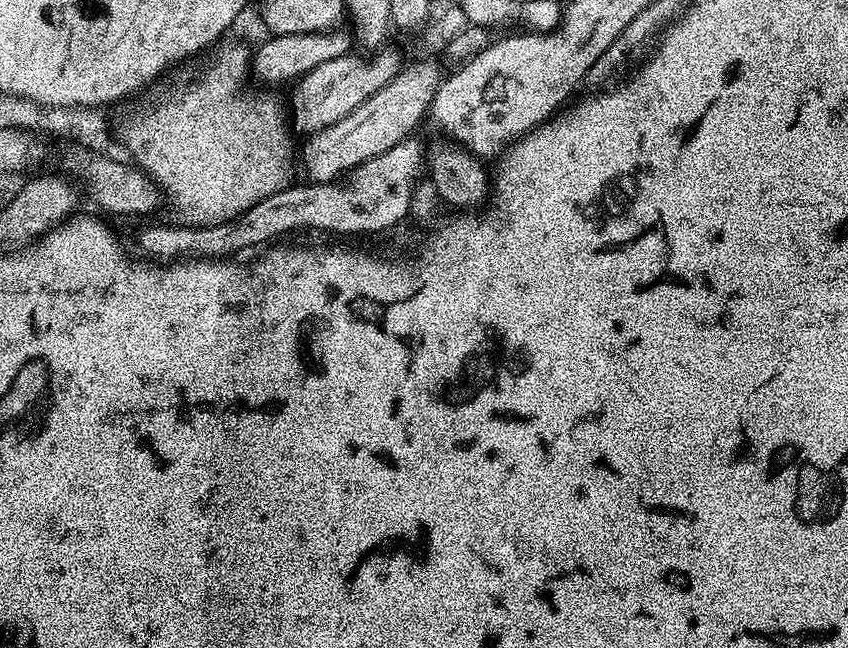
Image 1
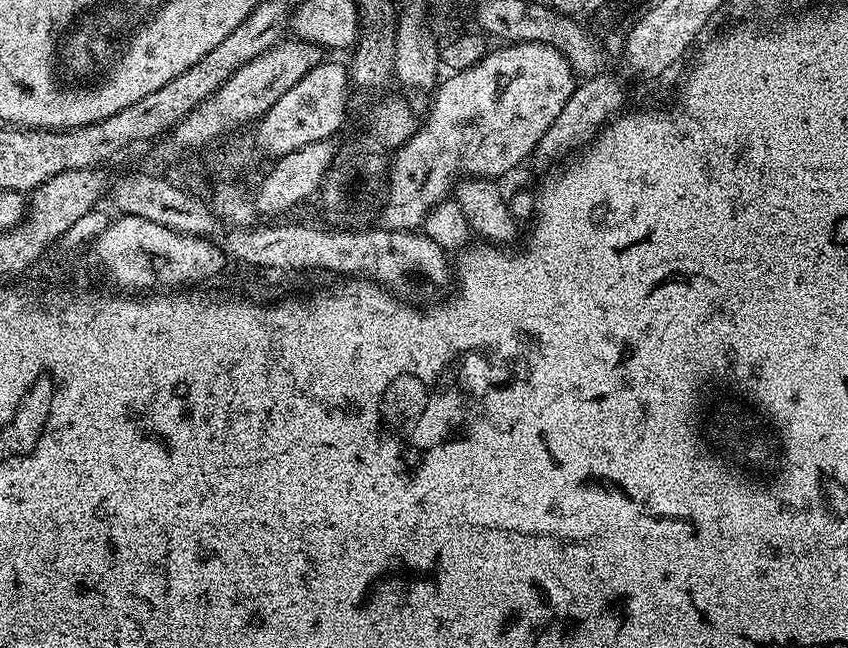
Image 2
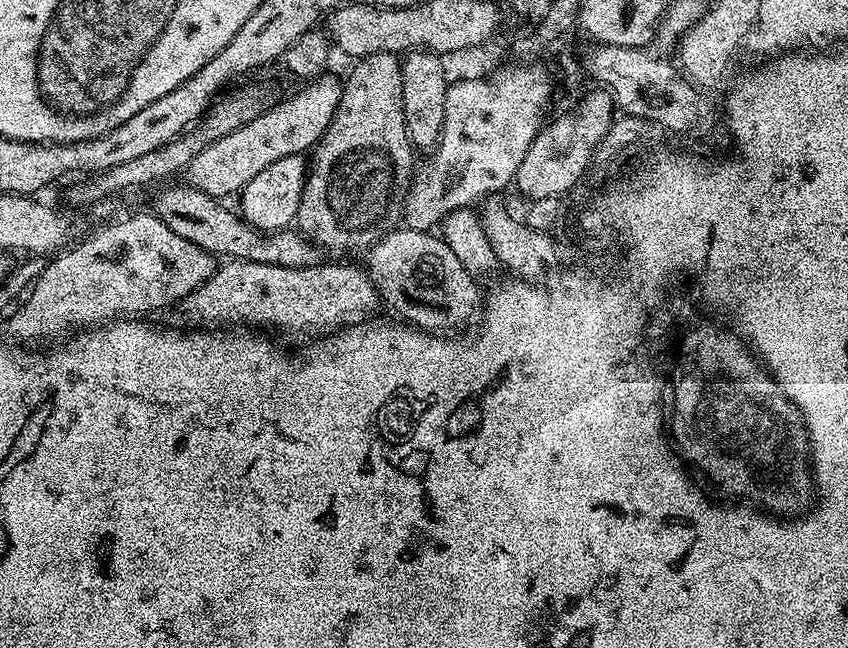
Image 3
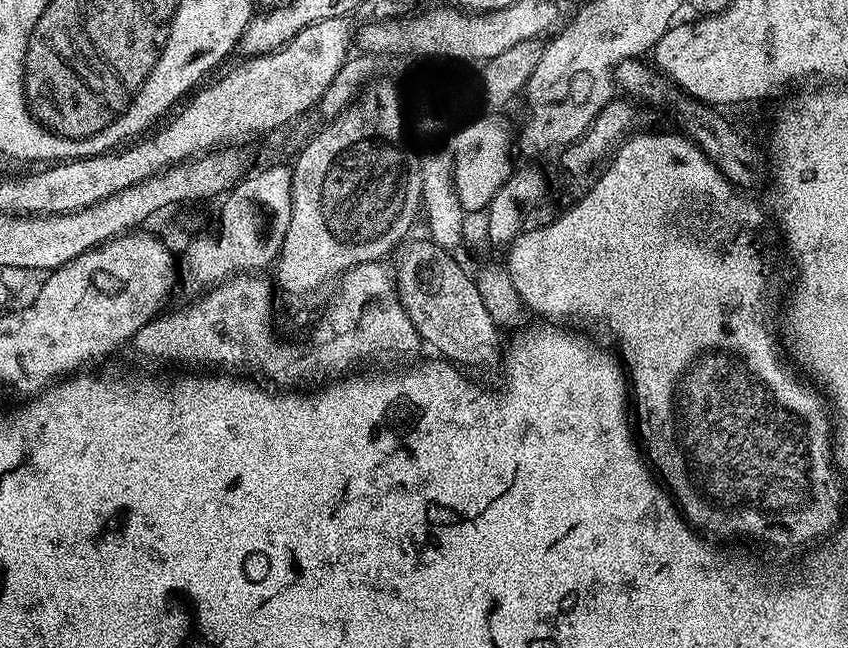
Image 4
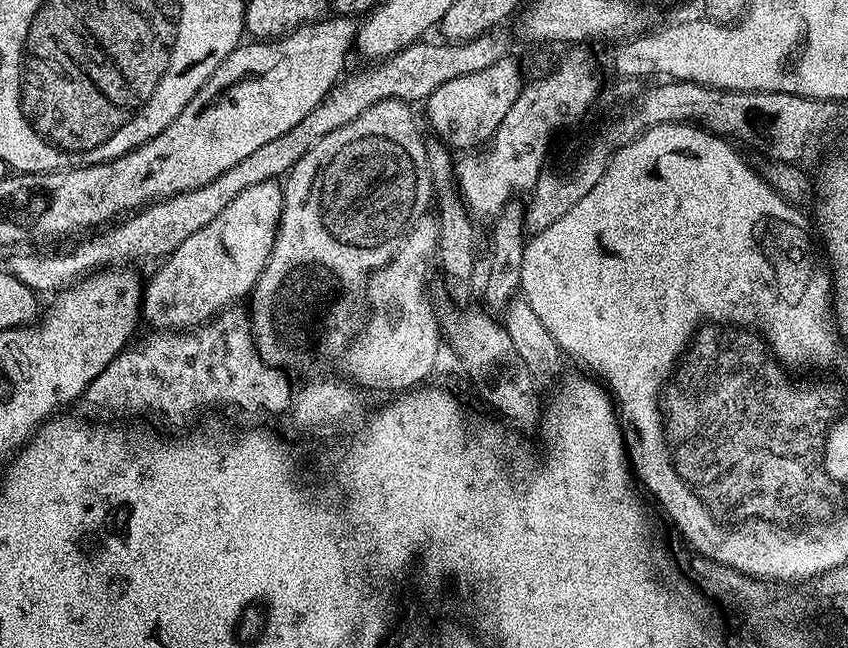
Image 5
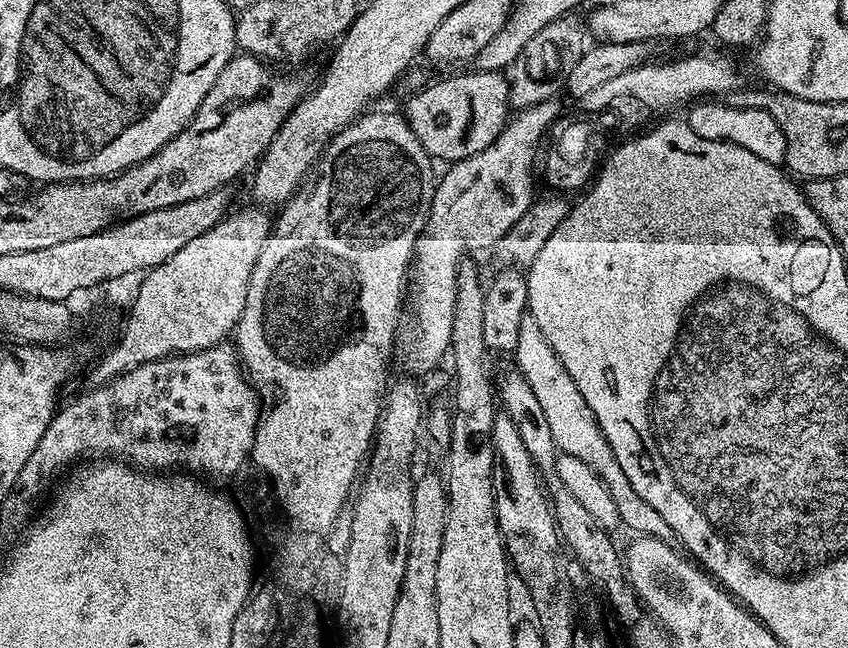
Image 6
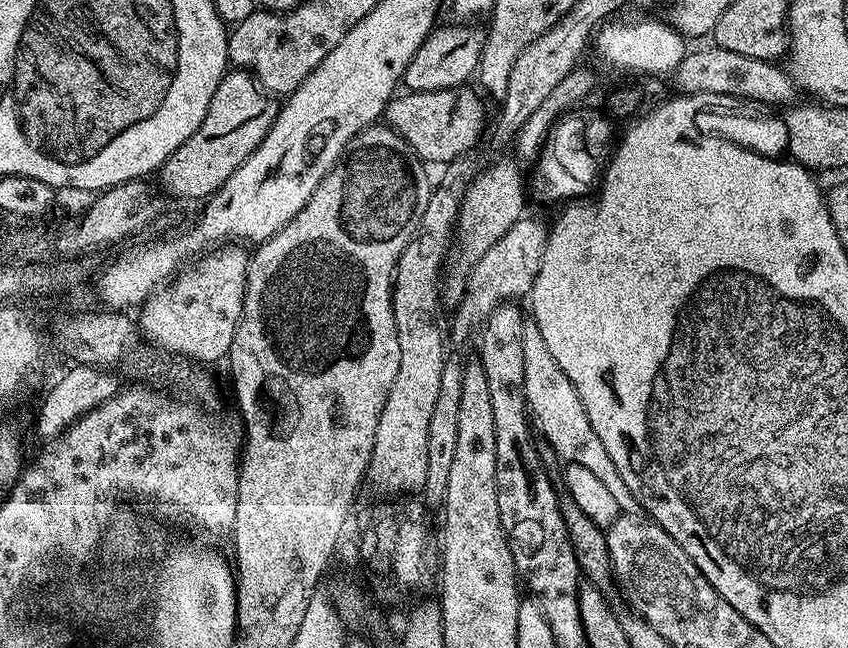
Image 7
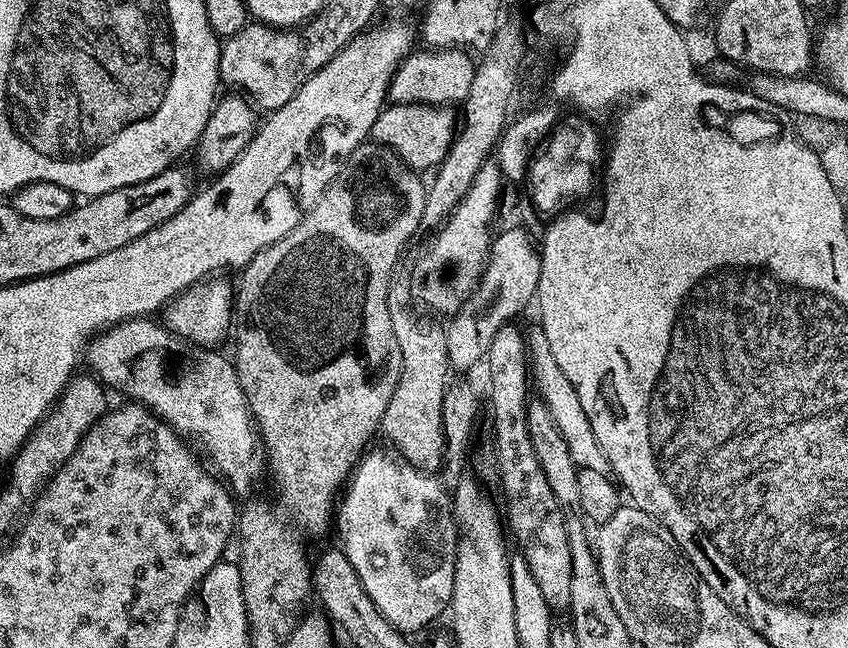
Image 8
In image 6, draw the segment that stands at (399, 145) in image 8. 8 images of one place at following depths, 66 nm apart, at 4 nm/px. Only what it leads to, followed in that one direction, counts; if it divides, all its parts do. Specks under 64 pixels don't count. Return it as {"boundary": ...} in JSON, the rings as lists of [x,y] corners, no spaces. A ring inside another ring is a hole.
{"boundary":[[[460,70],[457,76],[436,80],[421,87],[402,108],[410,130],[422,142],[433,161],[455,162],[465,160],[490,146],[510,119],[508,78],[504,72]]]}

